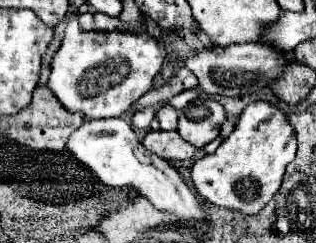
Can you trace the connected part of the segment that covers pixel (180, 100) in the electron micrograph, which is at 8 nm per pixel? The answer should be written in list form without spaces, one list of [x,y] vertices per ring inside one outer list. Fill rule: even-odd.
[[[196,87],[196,89],[186,89],[186,91],[178,93],[176,97],[172,97],[172,99],[168,101],[168,105],[174,107],[176,111],[180,111],[180,109],[184,109],[192,99],[196,99],[198,95],[200,95],[200,89],[198,89],[198,87]]]

